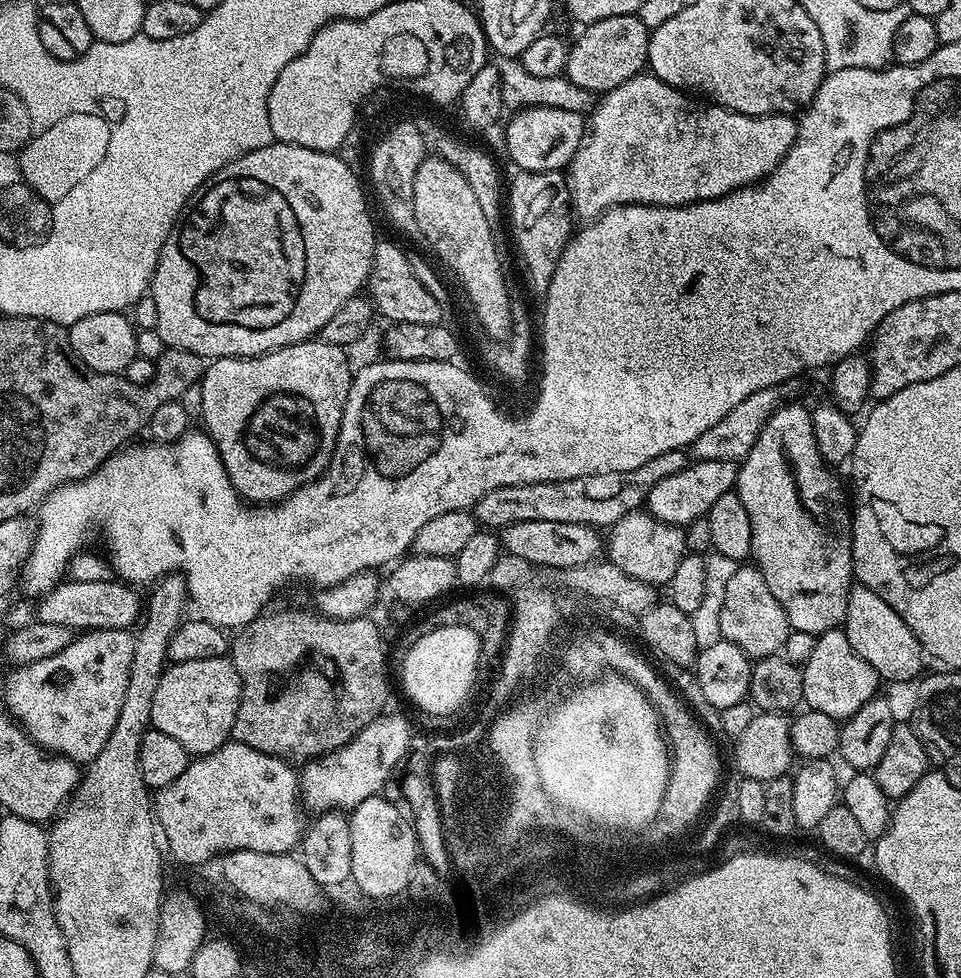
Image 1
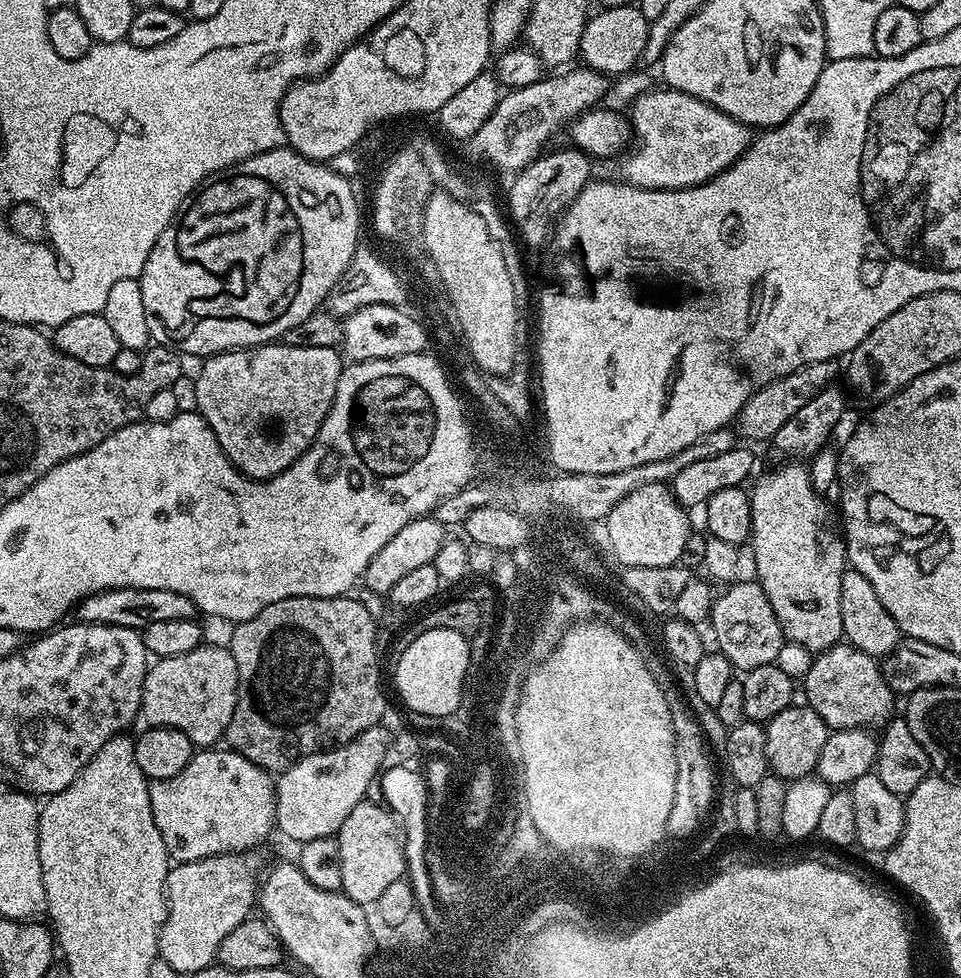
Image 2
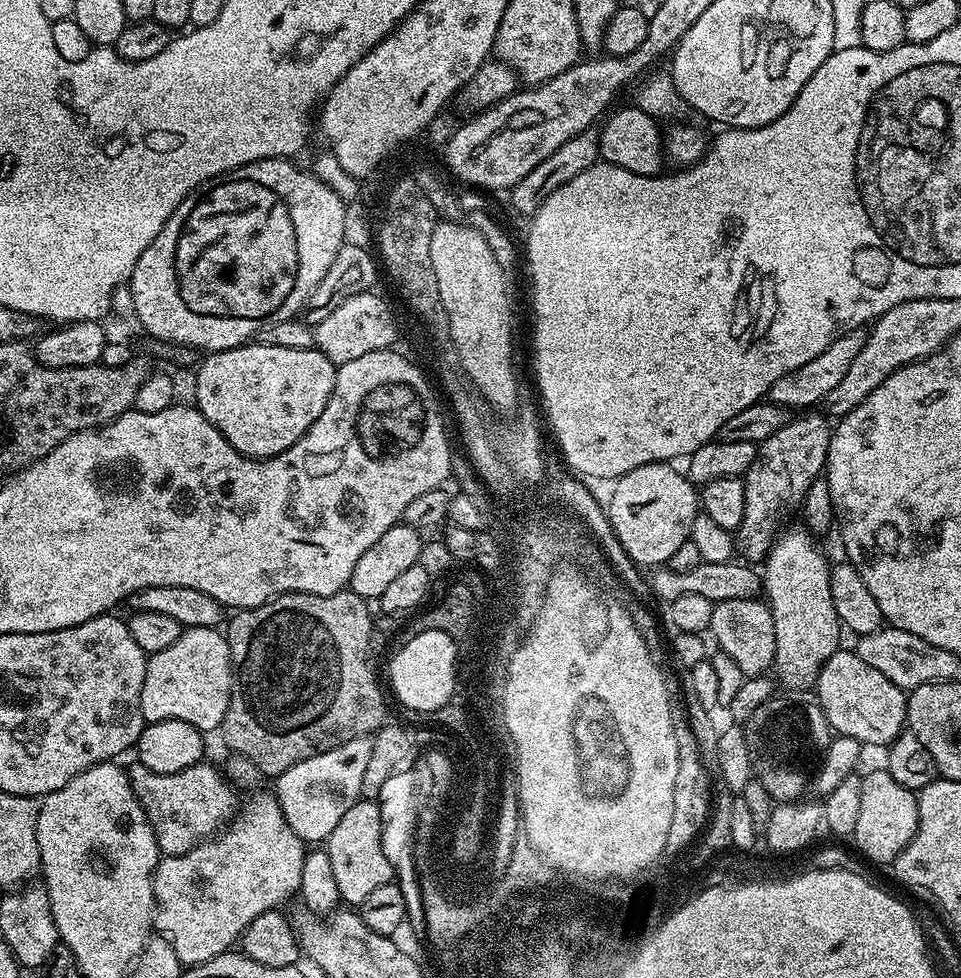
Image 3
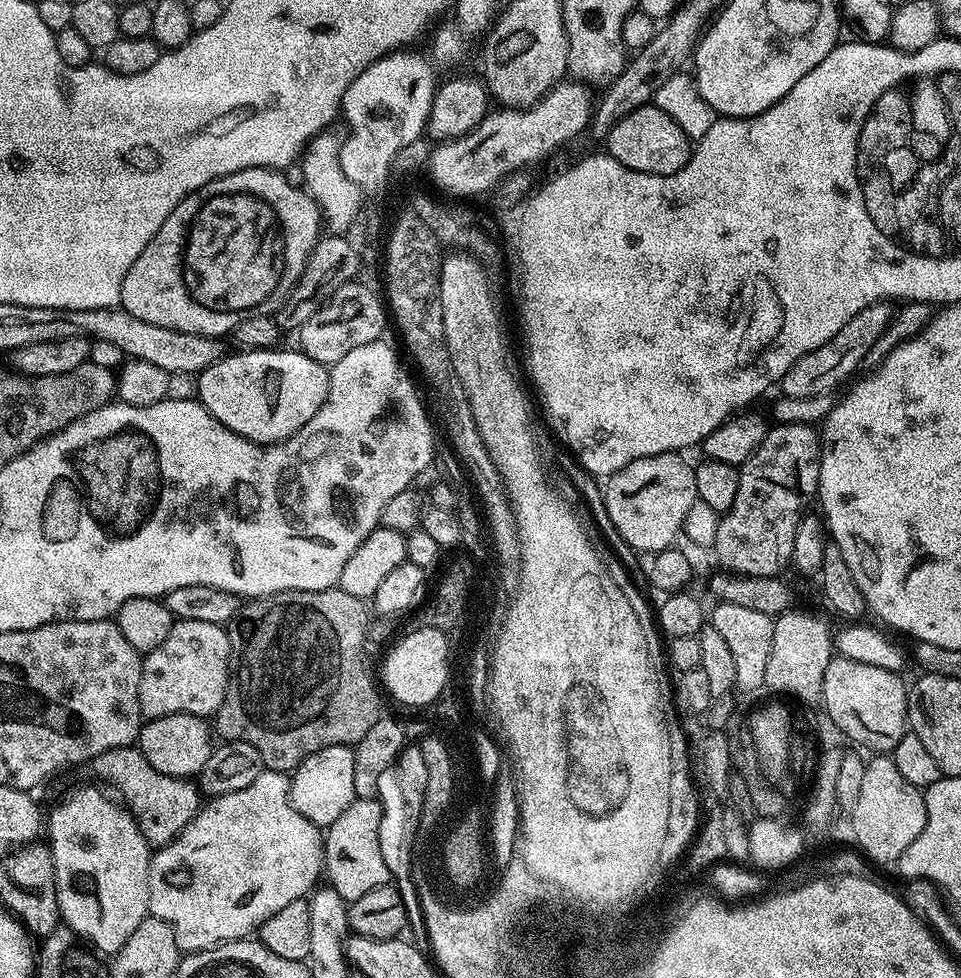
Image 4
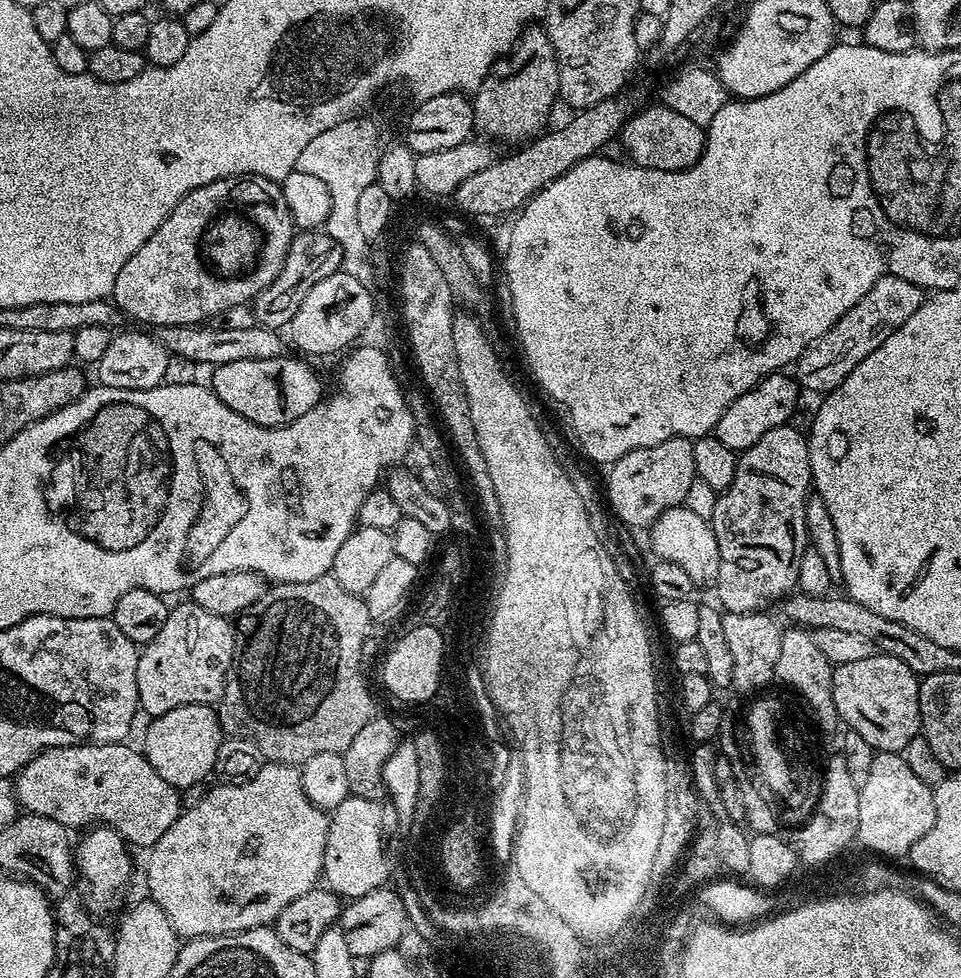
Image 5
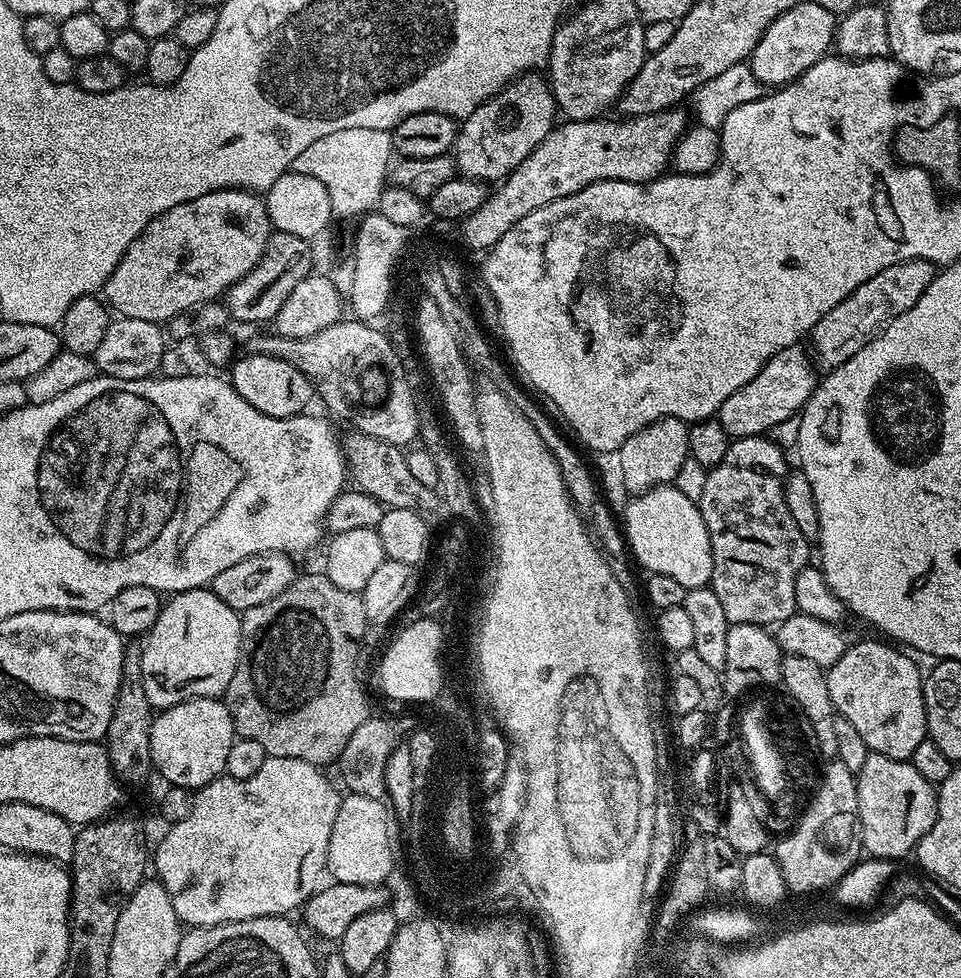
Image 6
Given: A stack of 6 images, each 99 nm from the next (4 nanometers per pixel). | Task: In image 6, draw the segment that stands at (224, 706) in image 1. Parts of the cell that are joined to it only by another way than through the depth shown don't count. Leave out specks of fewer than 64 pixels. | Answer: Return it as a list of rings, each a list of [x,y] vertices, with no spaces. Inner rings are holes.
[[[208,586],[175,593],[169,600],[161,607],[158,622],[143,637],[140,648],[146,698],[153,709],[163,710],[194,698],[223,697],[241,658],[241,613],[226,606]]]

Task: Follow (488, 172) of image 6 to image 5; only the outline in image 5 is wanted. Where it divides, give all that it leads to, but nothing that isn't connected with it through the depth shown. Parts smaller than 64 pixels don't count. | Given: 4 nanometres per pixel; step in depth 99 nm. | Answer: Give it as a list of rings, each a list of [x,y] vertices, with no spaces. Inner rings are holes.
[[[528,30],[521,35],[520,39],[507,56],[500,57],[496,64],[486,74],[486,78],[476,89],[471,97],[472,109],[474,110],[475,131],[491,138],[493,141],[505,140],[508,144],[519,145],[521,142],[531,141],[545,131],[544,123],[552,112],[552,107],[558,104],[560,95],[560,67],[558,58],[554,54],[554,46],[550,42],[547,31],[532,32]]]

